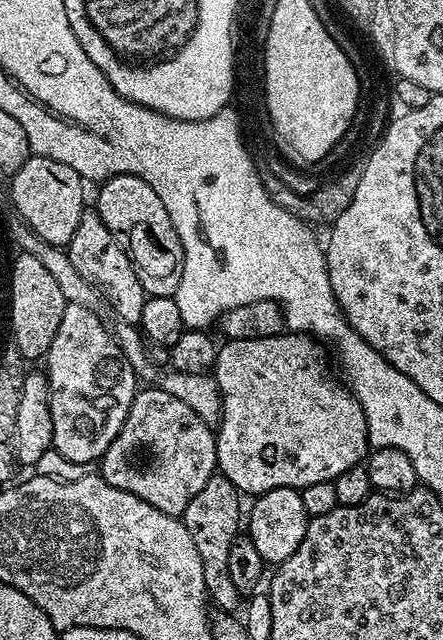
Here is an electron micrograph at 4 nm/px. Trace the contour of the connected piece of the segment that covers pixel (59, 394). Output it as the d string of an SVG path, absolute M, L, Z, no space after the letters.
M67 304L61 315L61 327L53 335L53 343L45 358L47 390L49 391L49 415L53 417L53 448L65 459L73 463L85 463L90 466L102 458L103 453L117 439L129 407L137 392L137 378L133 367L125 359L121 347L115 341L115 335L99 318L100 314L88 305Z

